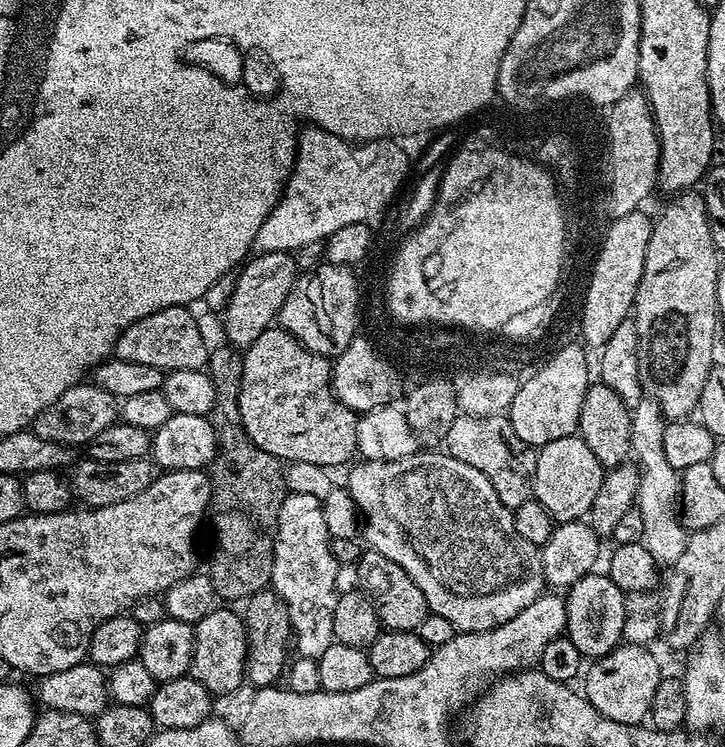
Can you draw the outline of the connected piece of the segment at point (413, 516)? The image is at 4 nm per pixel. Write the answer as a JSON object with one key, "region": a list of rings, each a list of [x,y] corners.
{"region":[[[418,450],[414,455],[406,458],[398,458],[394,462],[382,462],[381,460],[364,460],[353,470],[346,481],[348,493],[354,498],[357,509],[362,517],[362,536],[368,539],[367,547],[371,551],[390,558],[390,562],[398,562],[414,582],[418,582],[418,590],[428,603],[428,611],[434,614],[442,614],[456,627],[457,632],[481,632],[482,630],[494,630],[494,626],[502,626],[502,622],[510,622],[514,614],[526,610],[530,602],[534,602],[545,591],[544,571],[540,565],[540,554],[537,545],[526,542],[522,534],[514,526],[512,517],[513,509],[506,507],[494,494],[494,486],[490,486],[490,478],[474,466],[466,466],[466,462],[458,462],[458,458],[449,456],[440,450]]]}

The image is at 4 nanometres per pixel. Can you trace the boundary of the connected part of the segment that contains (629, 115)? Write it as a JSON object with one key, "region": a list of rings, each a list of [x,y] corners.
{"region":[[[633,90],[623,95],[612,112],[612,156],[613,156],[613,208],[616,212],[630,214],[652,191],[657,191],[660,175],[660,139],[652,108],[648,105],[643,91]]]}

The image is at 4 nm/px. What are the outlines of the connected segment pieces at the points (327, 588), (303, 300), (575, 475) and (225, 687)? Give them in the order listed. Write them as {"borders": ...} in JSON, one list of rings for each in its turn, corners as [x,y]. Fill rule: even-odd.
{"borders":[[[[288,492],[280,504],[280,524],[273,542],[270,587],[278,593],[290,614],[294,652],[319,660],[334,642],[334,606],[338,595],[336,575],[342,572],[332,553],[332,540],[322,518],[322,500],[306,493]]],[[[320,262],[317,268],[312,268],[308,273],[297,275],[296,285],[286,294],[286,302],[282,302],[282,310],[278,317],[279,327],[285,328],[299,344],[306,346],[319,356],[335,358],[350,346],[350,342],[358,334],[360,322],[360,288],[356,285],[355,271],[352,268],[343,268],[337,264]]],[[[579,434],[557,438],[554,442],[543,444],[537,451],[532,479],[533,497],[546,506],[556,524],[584,520],[594,506],[594,498],[602,486],[605,471]]],[[[217,606],[206,618],[194,626],[194,654],[190,675],[211,692],[213,697],[228,696],[236,692],[246,680],[244,663],[248,657],[248,639],[244,629],[244,618],[239,611]]]]}

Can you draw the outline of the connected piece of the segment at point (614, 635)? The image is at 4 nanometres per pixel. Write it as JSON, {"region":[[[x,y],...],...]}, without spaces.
{"region":[[[593,570],[588,575],[578,578],[566,589],[564,605],[566,606],[566,635],[574,646],[578,646],[581,657],[595,658],[610,654],[624,640],[623,626],[630,608],[624,605],[626,594],[614,583],[608,574],[599,576]]]}

